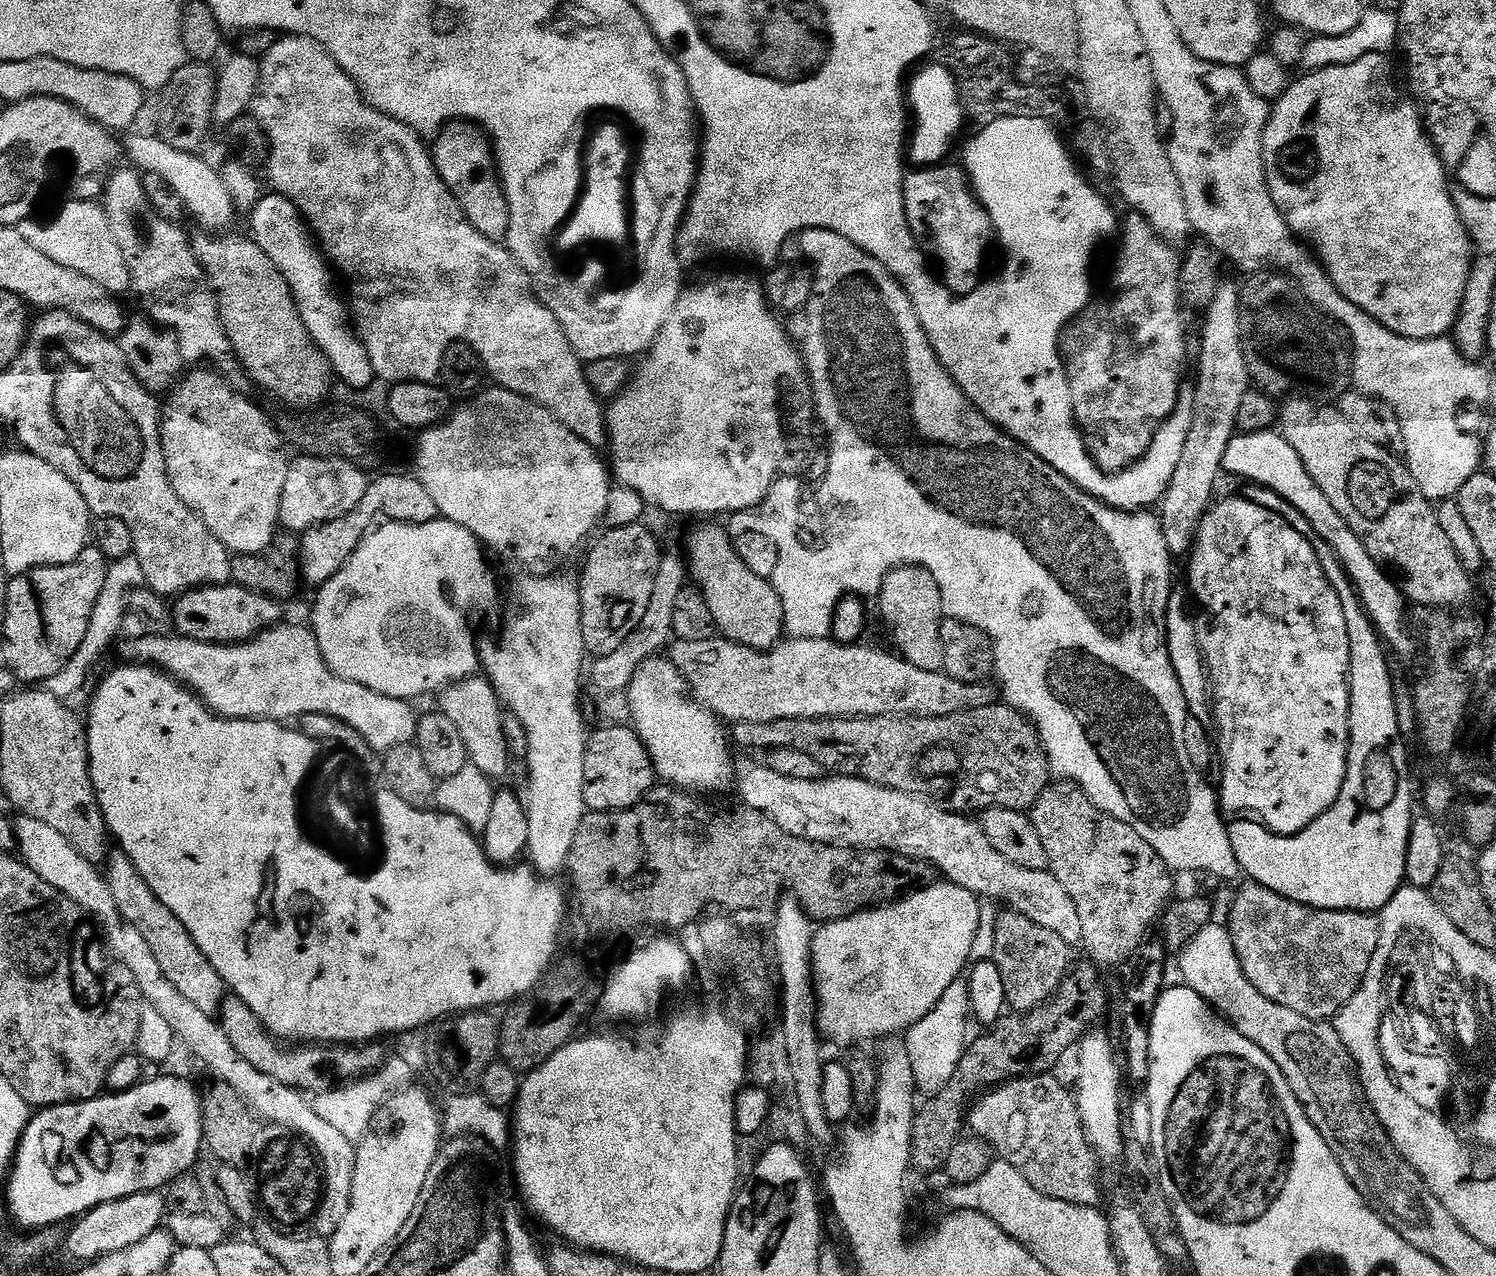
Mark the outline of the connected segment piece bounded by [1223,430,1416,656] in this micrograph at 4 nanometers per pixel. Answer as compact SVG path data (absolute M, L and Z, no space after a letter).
M1279 431L1245 432L1233 436L1224 455L1223 471L1233 472L1244 480L1253 480L1254 483L1269 488L1274 495L1281 496L1294 511L1301 512L1305 522L1316 531L1315 539L1330 542L1330 546L1334 546L1338 562L1342 562L1350 582L1356 588L1356 595L1360 597L1360 605L1371 617L1384 644L1400 656L1408 656L1415 650L1416 644L1408 633L1408 612L1404 609L1406 597L1401 585L1397 581L1395 584L1384 573L1387 571L1379 560L1373 558L1370 550L1362 546L1362 538L1350 530L1346 518L1342 518L1342 514L1330 506L1330 498L1318 490L1314 478L1310 478L1306 466L1302 466L1302 458L1294 454L1294 446L1290 446L1290 442L1286 442Z

